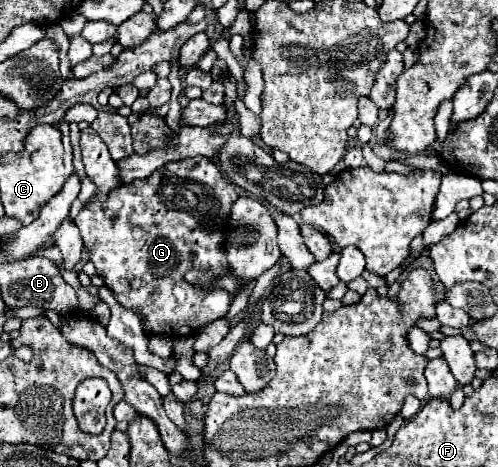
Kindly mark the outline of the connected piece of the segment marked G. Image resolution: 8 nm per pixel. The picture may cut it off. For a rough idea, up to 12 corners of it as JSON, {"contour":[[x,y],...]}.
{"contour":[[168,162],[74,218],[90,262],[146,336],[190,336],[234,294],[236,186]]}

